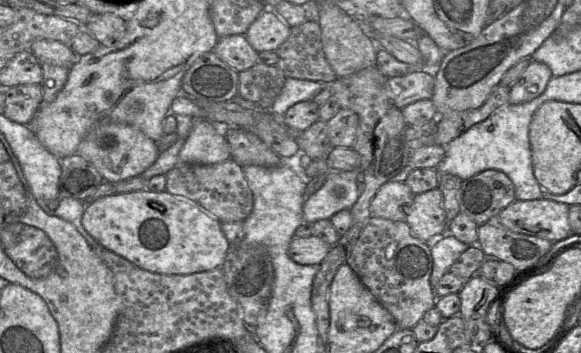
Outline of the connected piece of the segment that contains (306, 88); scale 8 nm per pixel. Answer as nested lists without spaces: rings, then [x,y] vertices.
[[[286,78],[281,93],[270,106],[270,111],[284,115],[294,104],[312,100],[326,86],[328,85],[318,81]]]

